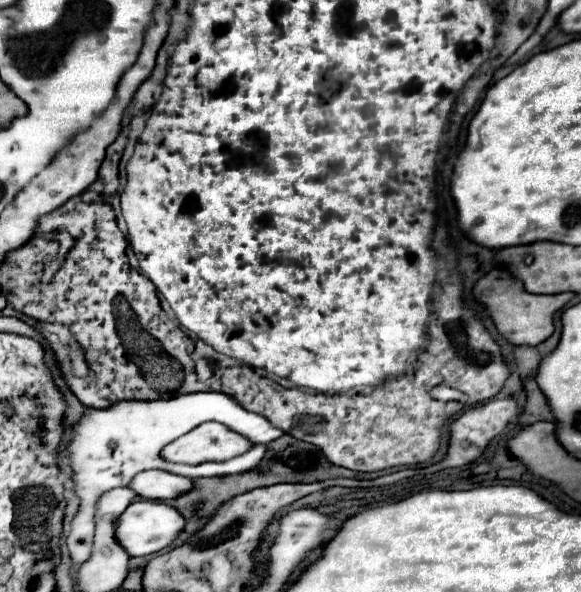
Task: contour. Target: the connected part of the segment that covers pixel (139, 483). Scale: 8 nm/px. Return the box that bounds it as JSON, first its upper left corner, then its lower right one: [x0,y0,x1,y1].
[128,471,192,501]

